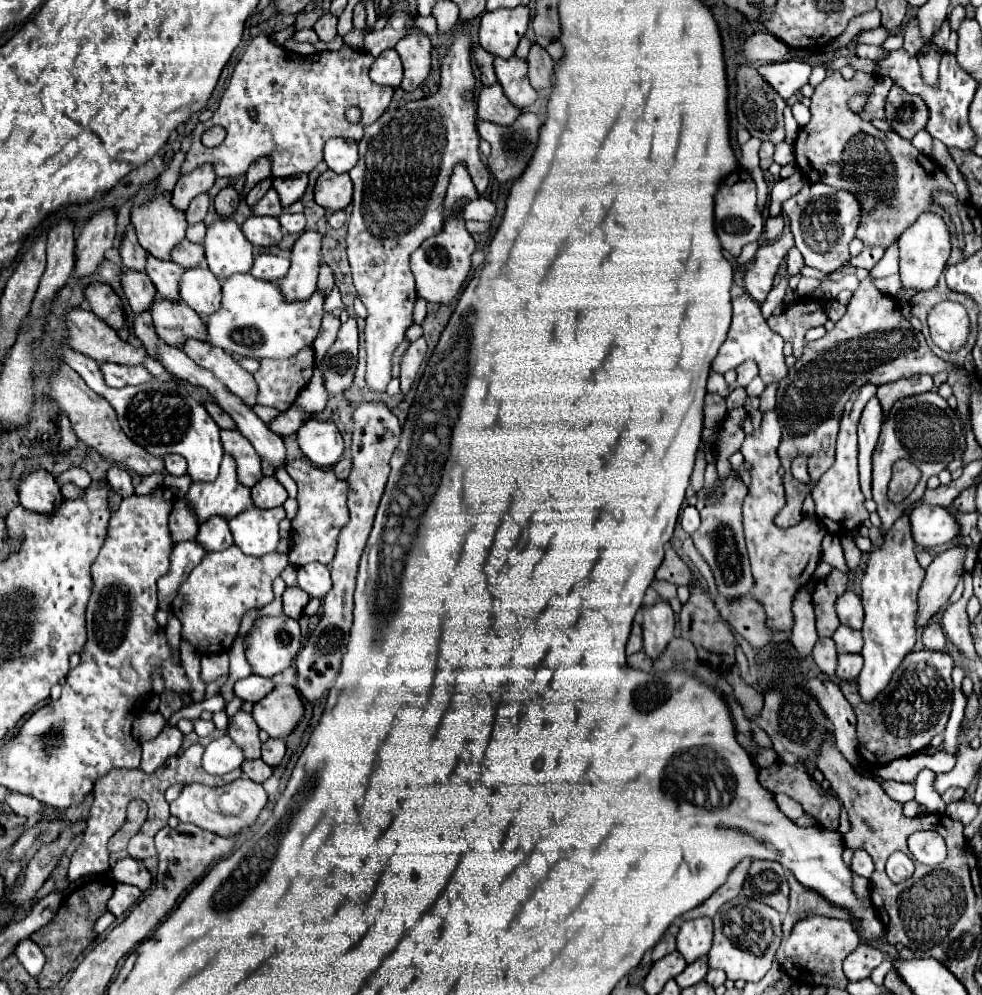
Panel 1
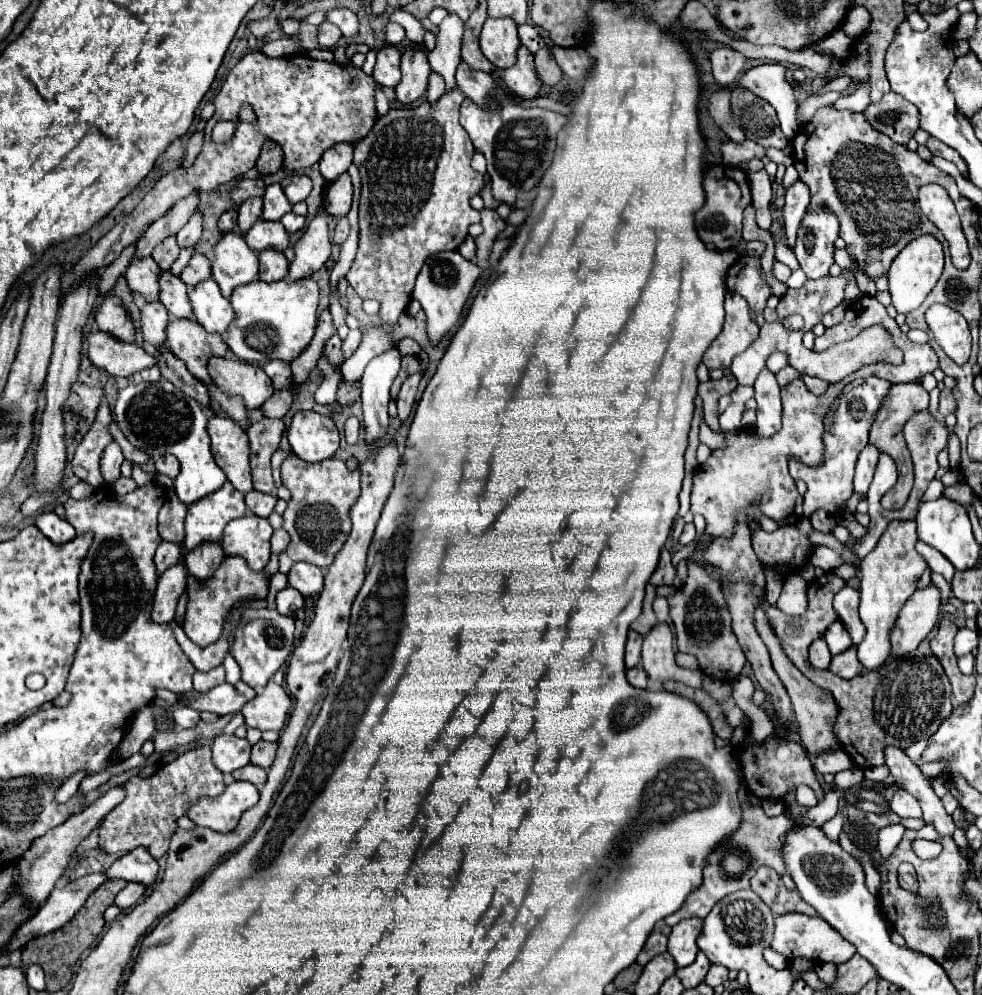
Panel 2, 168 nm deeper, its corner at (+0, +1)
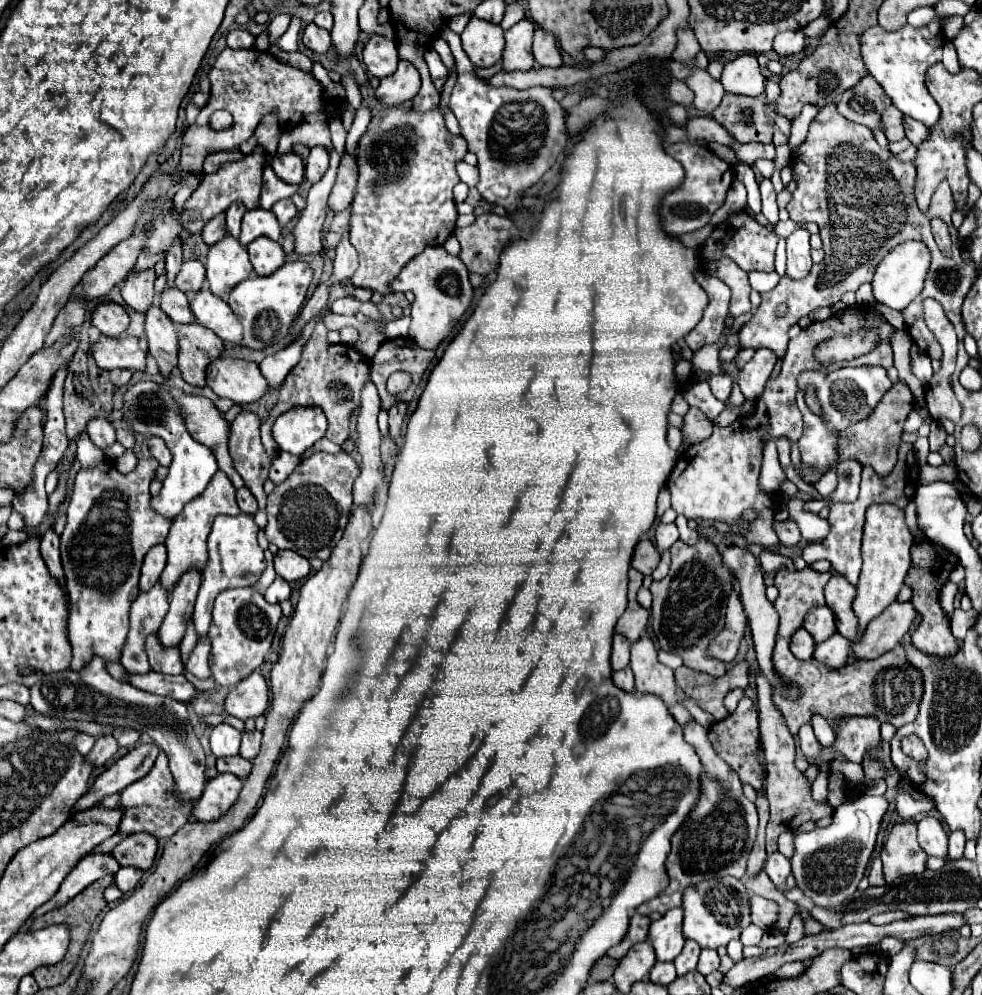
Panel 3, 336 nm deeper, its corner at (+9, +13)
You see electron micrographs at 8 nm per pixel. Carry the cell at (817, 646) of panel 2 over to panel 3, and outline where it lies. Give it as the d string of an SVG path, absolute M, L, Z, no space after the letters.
M800 628L800 630L792 636L790 650L792 650L792 654L794 654L796 658L800 658L800 660L810 660L812 654L814 654L814 650L816 650L816 642L814 642L814 638L812 638L804 628Z

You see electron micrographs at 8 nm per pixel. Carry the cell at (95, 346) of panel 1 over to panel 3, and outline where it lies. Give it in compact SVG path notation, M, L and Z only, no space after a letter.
M100 336L98 342L92 344L92 356L102 370L112 368L132 368L144 370L146 352L140 348L138 338L134 336Z

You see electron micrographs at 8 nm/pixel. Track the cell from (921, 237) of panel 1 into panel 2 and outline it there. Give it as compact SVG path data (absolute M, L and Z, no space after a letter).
M919 236L911 244L907 244L899 256L893 260L887 280L889 280L889 294L891 304L899 314L907 314L923 304L927 294L935 288L939 276L943 272L943 246L933 236Z

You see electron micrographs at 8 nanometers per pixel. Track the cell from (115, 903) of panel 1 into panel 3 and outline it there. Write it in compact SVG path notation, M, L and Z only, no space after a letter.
M130 866L120 868L120 870L116 872L116 876L114 876L114 884L126 894L126 892L130 892L130 890L134 890L134 888L138 886L142 874L144 874L144 872L138 870L138 868L130 868Z

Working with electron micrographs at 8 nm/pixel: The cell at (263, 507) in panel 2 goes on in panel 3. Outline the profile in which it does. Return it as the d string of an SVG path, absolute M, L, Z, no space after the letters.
M242 486L240 490L236 490L236 500L238 500L240 510L242 510L242 512L246 512L246 514L254 514L254 512L258 510L256 498L254 498L254 494L252 494L246 486Z

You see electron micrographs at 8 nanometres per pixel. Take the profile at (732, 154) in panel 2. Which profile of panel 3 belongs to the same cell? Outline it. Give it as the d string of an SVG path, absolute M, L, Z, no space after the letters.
M706 116L692 118L686 124L686 130L692 138L704 138L706 142L718 142L724 146L734 146L732 134L722 124L718 124L714 118L706 118Z

